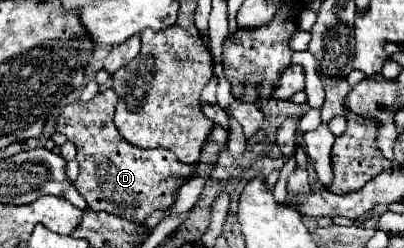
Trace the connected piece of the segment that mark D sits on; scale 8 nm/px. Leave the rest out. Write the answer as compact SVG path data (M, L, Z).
M108 87L88 103L68 103L58 117L56 131L64 133L78 149L76 157L80 163L80 175L74 181L74 187L84 195L88 207L92 211L108 211L134 223L142 223L152 211L166 209L174 203L176 189L180 187L182 179L192 173L192 167L180 163L174 157L174 153L166 149L146 151L132 147L128 141L120 137L116 127L106 125L106 129L98 131L88 129L90 135L72 135L72 113L114 113L116 101L118 99L114 89Z

